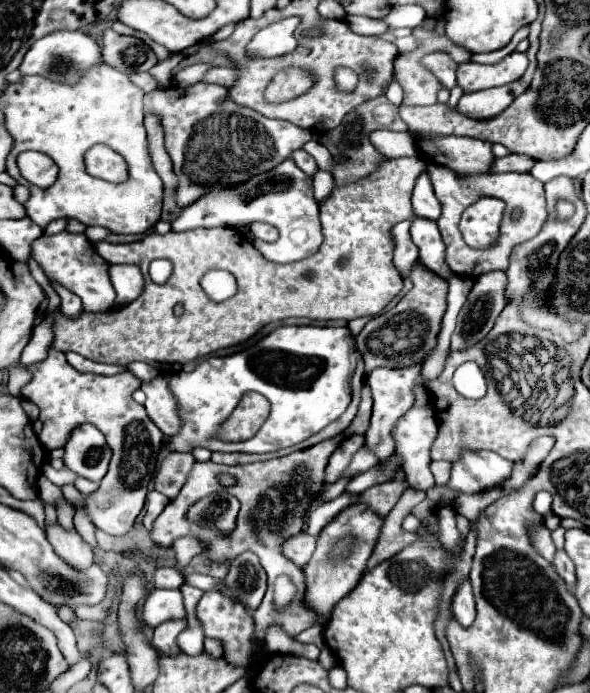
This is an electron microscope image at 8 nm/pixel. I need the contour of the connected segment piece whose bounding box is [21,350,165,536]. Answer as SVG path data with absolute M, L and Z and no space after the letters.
M51 350L47 360L31 364L29 370L33 380L21 390L21 394L41 410L39 420L43 422L43 430L39 434L39 442L45 448L63 448L69 432L85 422L97 426L105 434L107 444L113 450L113 462L109 464L109 472L101 480L99 488L87 496L85 508L93 524L103 532L113 536L127 534L143 510L147 486L155 474L157 456L165 442L163 432L151 422L151 418L147 418L145 408L131 398L141 384L139 378L131 372L115 376L81 374L69 366L65 354L59 350Z

